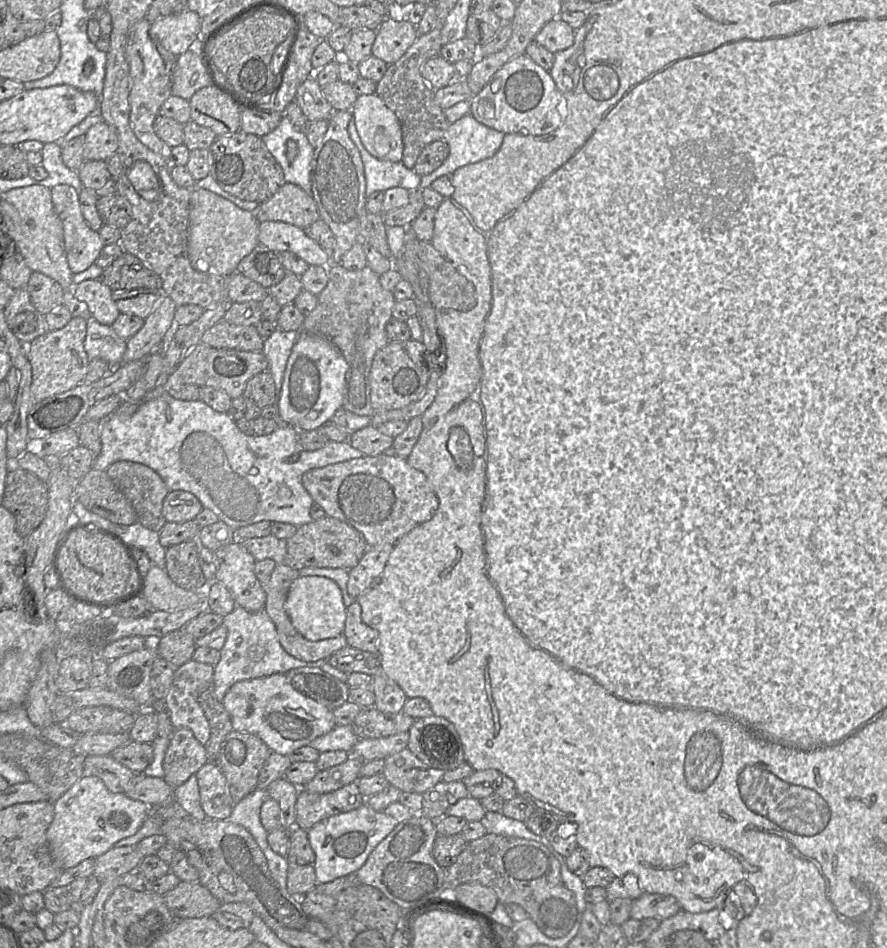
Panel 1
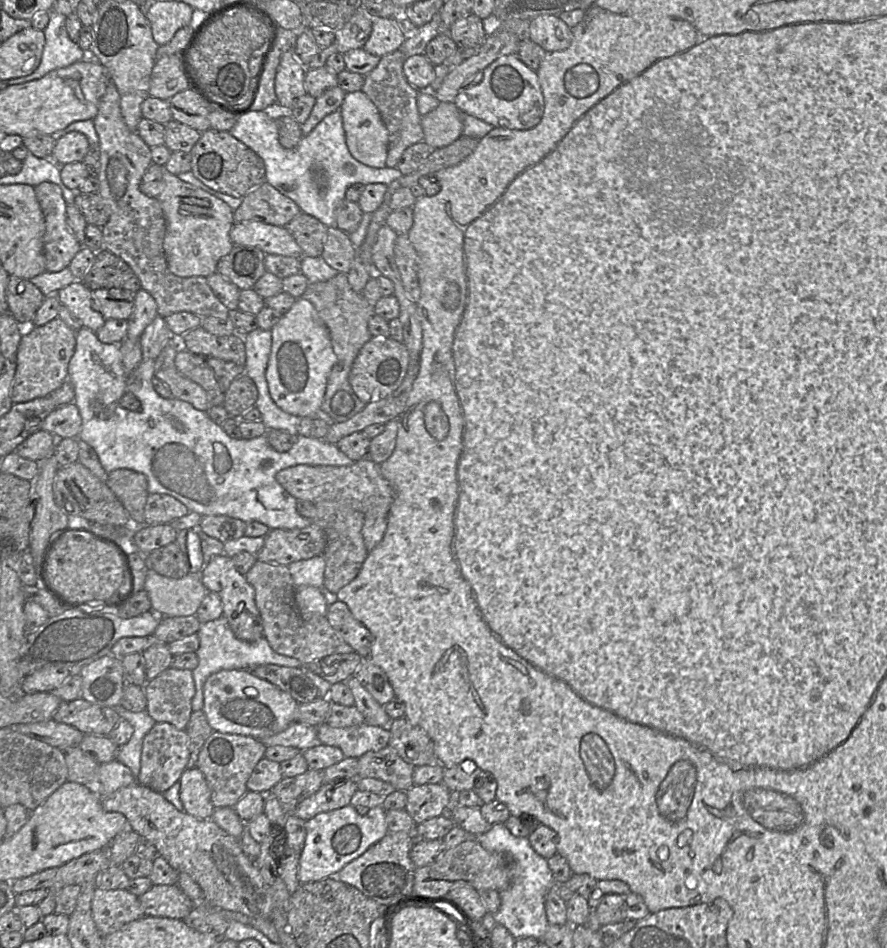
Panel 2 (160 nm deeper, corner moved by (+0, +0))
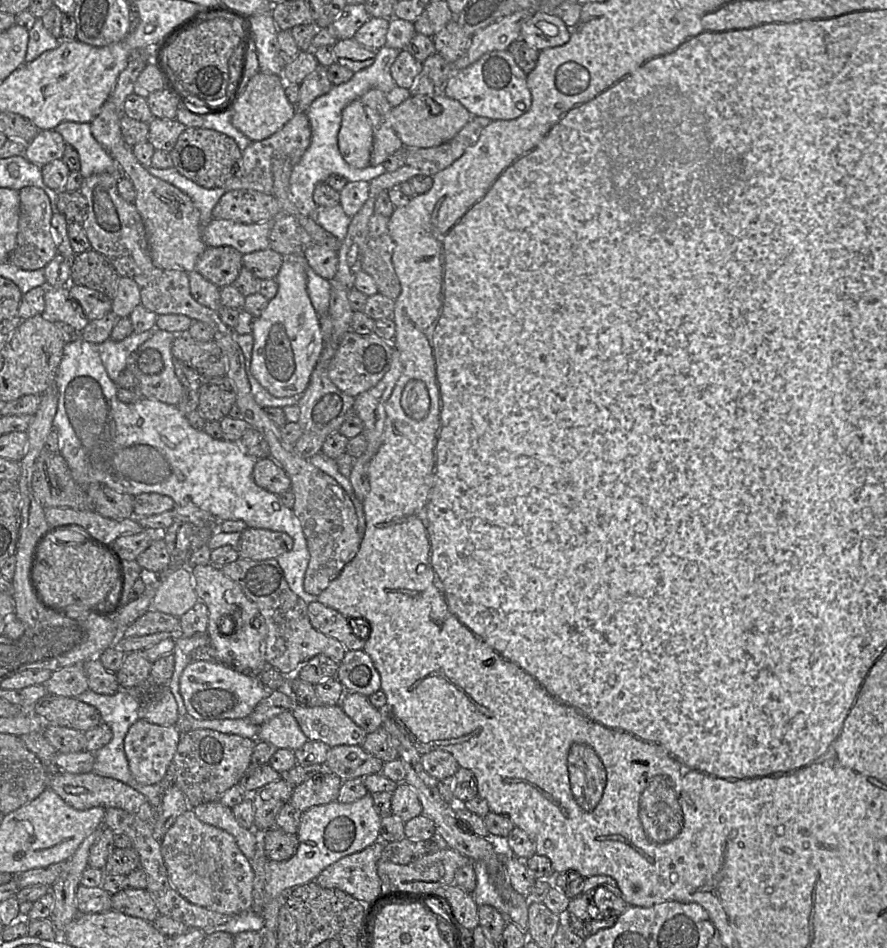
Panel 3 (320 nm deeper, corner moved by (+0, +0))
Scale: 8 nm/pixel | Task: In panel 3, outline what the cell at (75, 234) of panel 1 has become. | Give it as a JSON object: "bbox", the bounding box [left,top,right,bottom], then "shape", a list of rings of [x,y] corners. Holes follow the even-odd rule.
{"bbox":[8,186,57,270],"shape":[[[34,186],[24,187],[18,191],[20,198],[20,217],[14,249],[8,254],[8,262],[23,270],[43,269],[57,254],[51,219],[52,206],[47,194]]]}

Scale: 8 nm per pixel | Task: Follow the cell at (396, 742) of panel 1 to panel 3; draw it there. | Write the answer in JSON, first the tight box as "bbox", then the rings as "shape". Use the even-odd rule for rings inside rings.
{"bbox":[291,704,367,748],"shape":[[[340,704],[316,707],[296,705],[291,713],[309,741],[320,741],[330,748],[361,746],[367,736],[367,732],[344,713]]]}

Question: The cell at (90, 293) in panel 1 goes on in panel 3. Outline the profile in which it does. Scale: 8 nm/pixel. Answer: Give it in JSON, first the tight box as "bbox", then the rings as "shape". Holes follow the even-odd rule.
{"bbox":[41,286,89,332],"shape":[[[48,286],[44,299],[45,310],[41,316],[50,322],[64,322],[78,332],[89,323],[79,303],[70,296],[67,286]]]}

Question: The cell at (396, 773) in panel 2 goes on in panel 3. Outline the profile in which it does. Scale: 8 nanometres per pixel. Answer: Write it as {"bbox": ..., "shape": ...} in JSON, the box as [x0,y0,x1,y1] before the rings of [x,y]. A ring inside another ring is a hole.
{"bbox":[326,746,384,781],"shape":[[[361,746],[331,747],[326,762],[328,772],[342,781],[379,774],[384,762],[362,749]]]}

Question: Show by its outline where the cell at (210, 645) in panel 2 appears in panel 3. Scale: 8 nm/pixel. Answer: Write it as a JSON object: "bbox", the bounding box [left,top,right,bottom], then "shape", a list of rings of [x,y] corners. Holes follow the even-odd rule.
{"bbox":[168,632,210,717],"shape":[[[206,632],[191,637],[172,636],[170,638],[175,640],[175,647],[172,653],[174,655],[175,666],[173,676],[168,683],[168,688],[176,700],[179,716],[182,717],[189,714],[179,690],[180,676],[185,667],[192,662],[191,652],[198,647],[210,646],[210,638]]]}

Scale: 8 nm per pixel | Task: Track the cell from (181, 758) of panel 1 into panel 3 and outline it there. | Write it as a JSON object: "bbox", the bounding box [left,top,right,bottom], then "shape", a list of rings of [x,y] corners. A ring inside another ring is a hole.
{"bbox":[124,719,181,785],"shape":[[[139,719],[131,725],[124,738],[124,752],[135,780],[144,785],[155,785],[166,775],[177,750],[181,733],[174,726],[160,726]]]}

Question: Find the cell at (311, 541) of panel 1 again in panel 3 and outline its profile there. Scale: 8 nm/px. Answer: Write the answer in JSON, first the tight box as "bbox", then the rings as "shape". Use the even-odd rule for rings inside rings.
{"bbox":[233,527,293,559],"shape":[[[248,527],[233,547],[242,559],[276,559],[293,548],[293,539],[285,532]]]}

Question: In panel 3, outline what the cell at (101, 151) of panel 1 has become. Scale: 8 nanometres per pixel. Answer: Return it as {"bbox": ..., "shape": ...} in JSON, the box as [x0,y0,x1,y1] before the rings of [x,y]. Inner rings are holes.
{"bbox":[24,130,67,167],"shape":[[[41,130],[26,146],[24,156],[40,167],[57,159],[62,159],[67,144],[55,130]]]}

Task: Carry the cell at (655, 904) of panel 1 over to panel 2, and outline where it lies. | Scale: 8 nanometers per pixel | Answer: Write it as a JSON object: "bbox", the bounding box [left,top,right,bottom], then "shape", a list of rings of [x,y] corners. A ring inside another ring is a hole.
{"bbox":[595,893,650,925],"shape":[[[636,893],[606,894],[598,903],[595,914],[601,925],[621,922],[625,919],[640,920],[650,912],[642,897]]]}

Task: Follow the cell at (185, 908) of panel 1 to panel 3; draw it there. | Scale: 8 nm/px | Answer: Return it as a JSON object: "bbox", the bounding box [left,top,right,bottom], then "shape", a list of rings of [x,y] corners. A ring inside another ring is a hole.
{"bbox":[111,888,160,922],"shape":[[[125,888],[111,895],[111,910],[152,922],[160,916],[146,889]]]}

